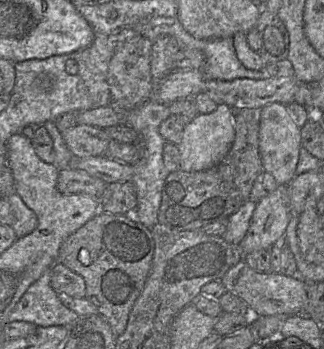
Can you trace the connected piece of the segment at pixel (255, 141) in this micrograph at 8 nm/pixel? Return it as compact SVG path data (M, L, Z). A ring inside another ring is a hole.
M231 107L234 124L234 142L224 157L215 167L197 172L178 170L171 172L165 179L162 188L161 204L158 211L158 223L176 231L199 230L213 222L228 219L247 201L256 179L264 172L259 150L259 128L261 108Z

